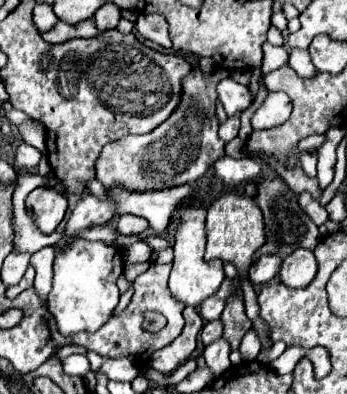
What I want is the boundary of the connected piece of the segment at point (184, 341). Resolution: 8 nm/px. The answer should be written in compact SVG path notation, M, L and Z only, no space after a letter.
M189 306L183 310L183 318L187 324L185 324L181 336L177 340L173 340L169 346L157 350L149 360L149 366L155 368L157 372L163 372L163 374L173 372L193 354L193 350L197 346L197 336L203 328L203 318L199 316L199 312L195 308L189 308Z

